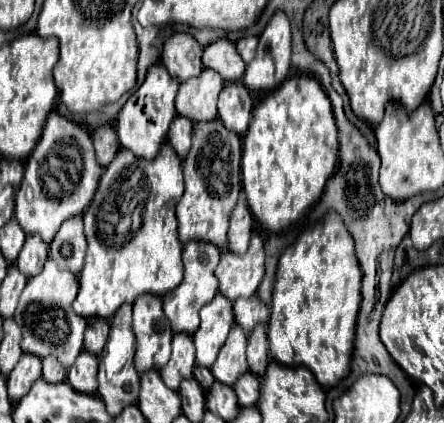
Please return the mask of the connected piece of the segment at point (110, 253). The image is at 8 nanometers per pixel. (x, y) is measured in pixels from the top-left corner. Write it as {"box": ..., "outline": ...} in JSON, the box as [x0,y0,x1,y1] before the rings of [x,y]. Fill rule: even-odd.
{"box":[73,143,183,319],"outline":[[[163,143],[155,159],[135,157],[131,151],[121,149],[119,155],[105,167],[99,189],[83,215],[85,237],[87,237],[87,257],[83,271],[79,275],[79,295],[73,303],[73,309],[81,317],[103,317],[109,319],[123,303],[133,303],[143,293],[165,295],[171,287],[179,285],[183,279],[181,263],[181,241],[177,237],[177,219],[175,207],[183,195],[183,173],[181,159],[175,155],[175,149],[169,143]],[[135,219],[141,219],[141,227],[135,233]]]}

